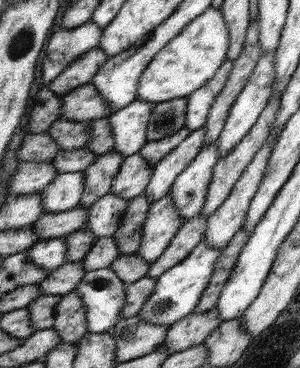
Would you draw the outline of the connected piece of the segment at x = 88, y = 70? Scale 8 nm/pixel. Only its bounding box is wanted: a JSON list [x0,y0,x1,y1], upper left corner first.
[47,47,108,96]

